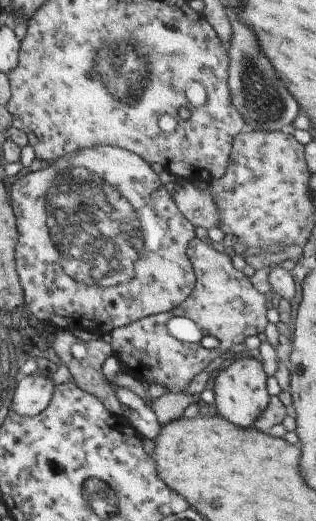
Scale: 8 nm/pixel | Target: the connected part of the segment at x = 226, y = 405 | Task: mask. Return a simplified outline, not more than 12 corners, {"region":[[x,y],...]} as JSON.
{"region":[[238,358],[215,383],[218,415],[245,430],[271,405],[271,370]]}

